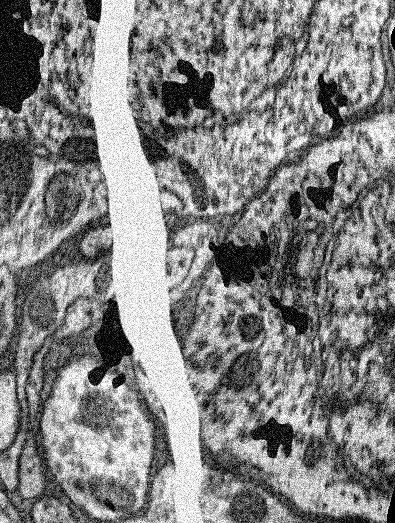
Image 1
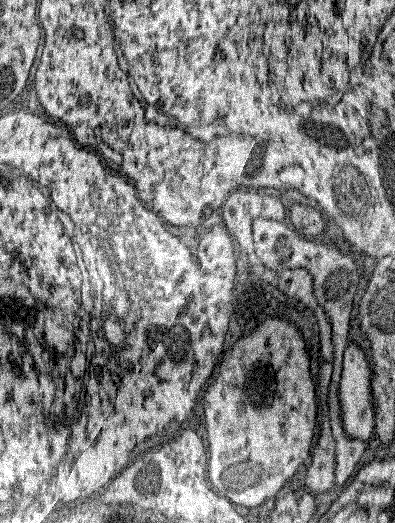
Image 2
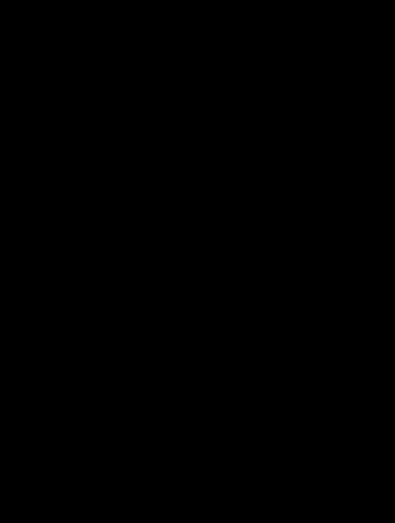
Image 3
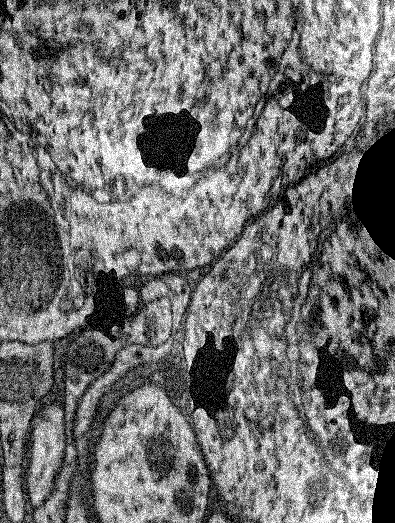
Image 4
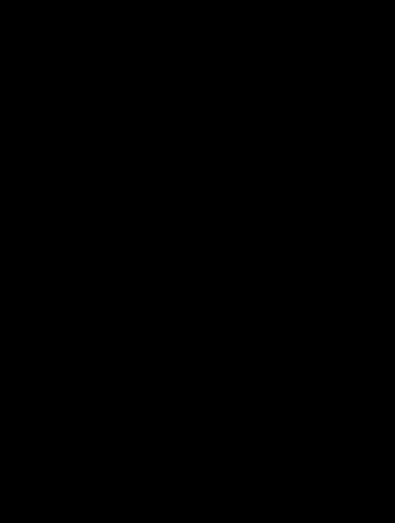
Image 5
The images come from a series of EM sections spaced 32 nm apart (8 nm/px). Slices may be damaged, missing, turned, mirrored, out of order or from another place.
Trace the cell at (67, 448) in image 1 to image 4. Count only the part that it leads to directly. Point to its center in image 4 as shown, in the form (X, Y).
(134, 491)

